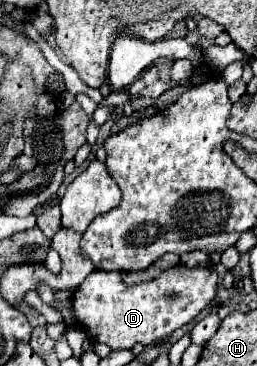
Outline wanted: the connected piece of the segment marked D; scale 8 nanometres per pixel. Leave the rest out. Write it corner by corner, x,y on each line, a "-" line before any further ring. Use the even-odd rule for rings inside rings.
172,266
166,268
158,274
158,278
150,280
150,282
142,282
136,286
128,286
122,280
122,272
102,272
102,270
94,270
92,274
86,276
86,280
74,290
72,294
72,308
74,308
74,316
76,316
76,324
84,328
88,338
98,338
98,344
108,344
112,350
124,350
124,348
132,348
134,344
152,344
158,338
166,338
168,334
172,334
176,328
184,326
186,322
190,322
196,314
200,314
200,310
204,310
216,296
216,284
218,284
218,276
214,268
202,268
202,270
192,270
188,266

